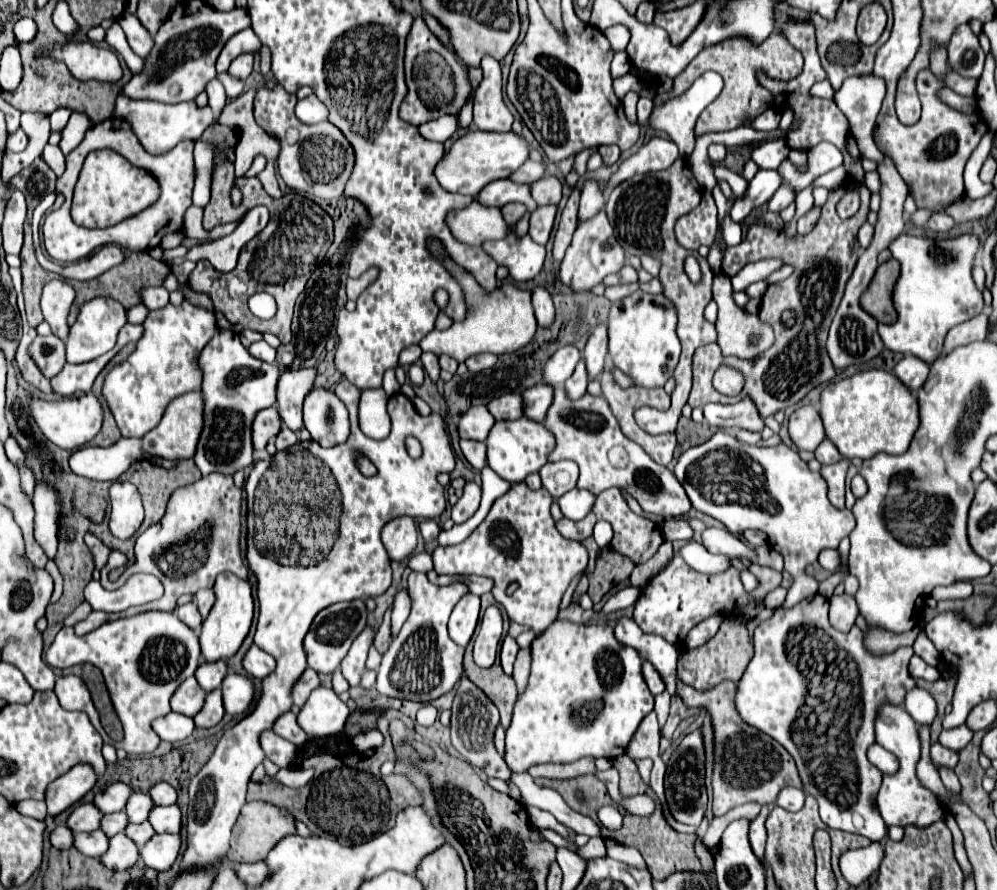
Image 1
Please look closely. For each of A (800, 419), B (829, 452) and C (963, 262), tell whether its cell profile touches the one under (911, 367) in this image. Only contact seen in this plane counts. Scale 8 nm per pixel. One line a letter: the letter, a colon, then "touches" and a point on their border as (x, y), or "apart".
A: apart
B: apart
C: touches (918, 357)

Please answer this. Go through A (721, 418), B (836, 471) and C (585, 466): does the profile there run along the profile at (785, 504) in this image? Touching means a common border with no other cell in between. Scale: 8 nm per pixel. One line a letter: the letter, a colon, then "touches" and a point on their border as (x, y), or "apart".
A: touches (725, 428)
B: touches (827, 492)
C: touches (683, 488)

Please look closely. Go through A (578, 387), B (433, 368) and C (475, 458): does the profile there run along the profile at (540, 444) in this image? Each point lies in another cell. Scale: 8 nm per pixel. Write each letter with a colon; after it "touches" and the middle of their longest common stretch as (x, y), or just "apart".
A: apart
B: apart
C: touches (486, 452)

